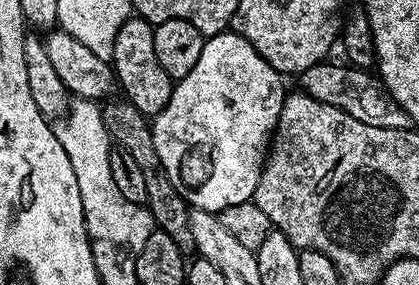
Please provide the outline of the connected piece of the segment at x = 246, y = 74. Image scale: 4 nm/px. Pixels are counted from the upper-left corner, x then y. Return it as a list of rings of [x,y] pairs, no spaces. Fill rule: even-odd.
[[[235,32],[214,34],[205,41],[202,56],[198,56],[198,64],[194,64],[194,68],[190,68],[190,72],[185,78],[179,79],[173,85],[170,100],[150,122],[152,135],[154,136],[154,148],[158,148],[158,160],[168,174],[169,180],[175,184],[176,189],[179,190],[181,196],[184,197],[184,201],[188,203],[191,209],[204,209],[208,213],[219,215],[220,211],[230,208],[234,204],[247,202],[255,195],[260,174],[264,170],[266,151],[269,149],[273,134],[276,133],[276,125],[280,119],[282,104],[286,97],[284,82],[285,79],[279,72],[269,62],[262,60],[262,56],[258,56],[256,49],[241,34]]]

